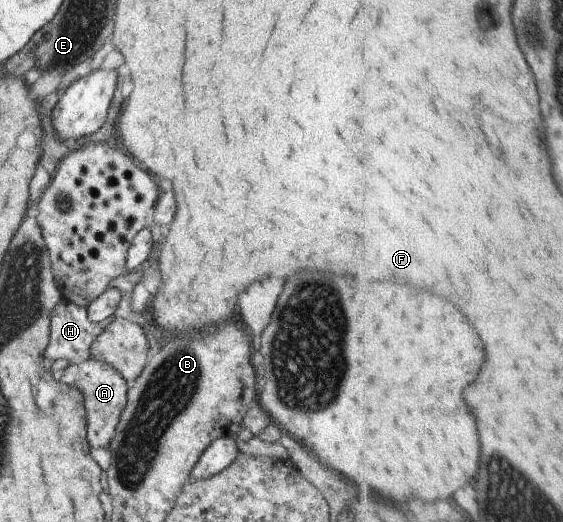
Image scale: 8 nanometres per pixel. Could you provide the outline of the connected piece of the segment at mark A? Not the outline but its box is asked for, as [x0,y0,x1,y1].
[59,356,127,448]

